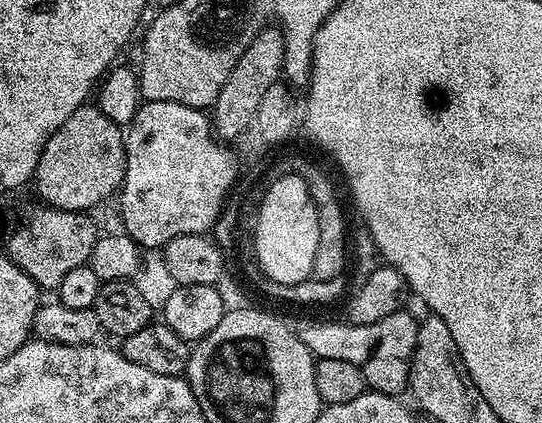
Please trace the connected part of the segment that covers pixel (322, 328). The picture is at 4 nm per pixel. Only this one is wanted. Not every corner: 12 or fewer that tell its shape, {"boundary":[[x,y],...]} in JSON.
{"boundary":[[407,311],[371,325],[300,329],[315,358],[360,367],[376,393],[401,394],[419,322]]}

